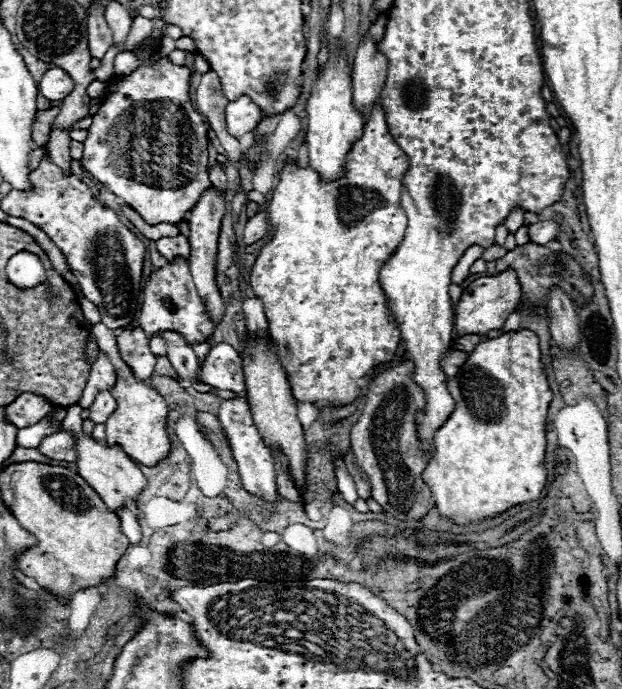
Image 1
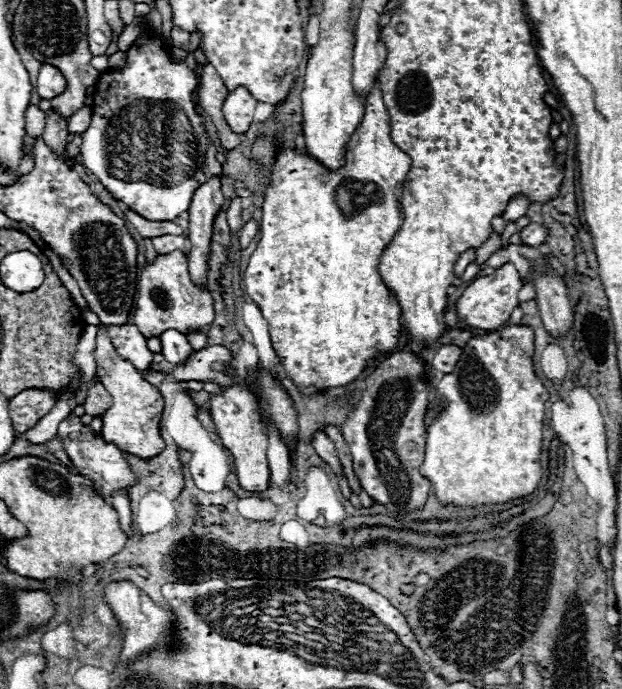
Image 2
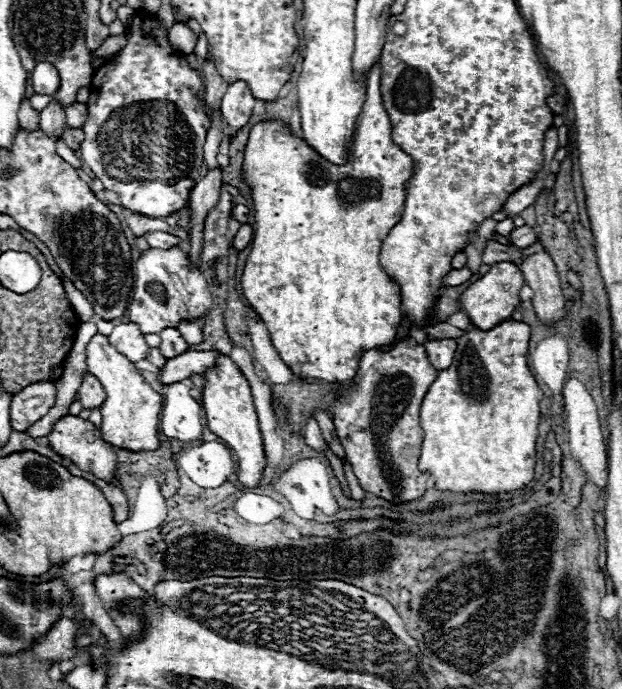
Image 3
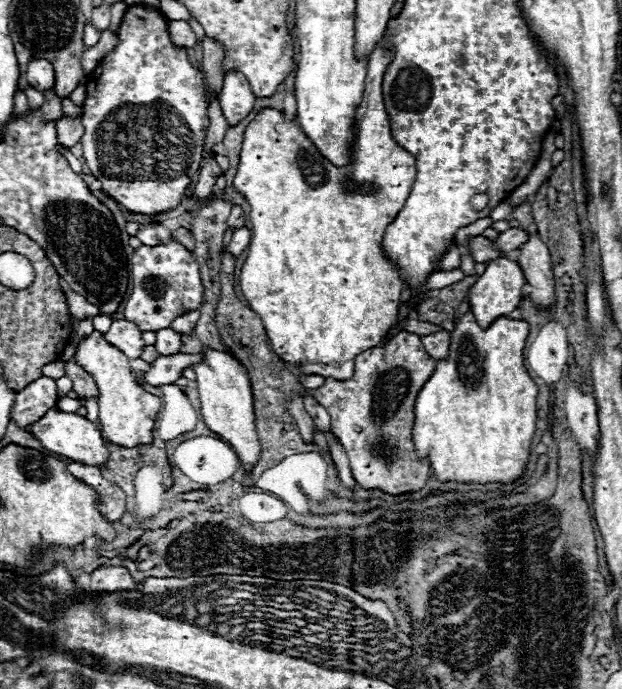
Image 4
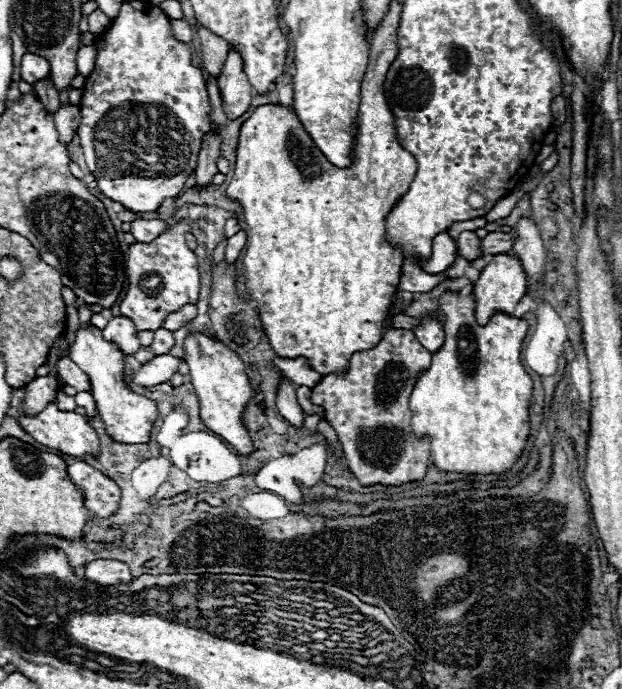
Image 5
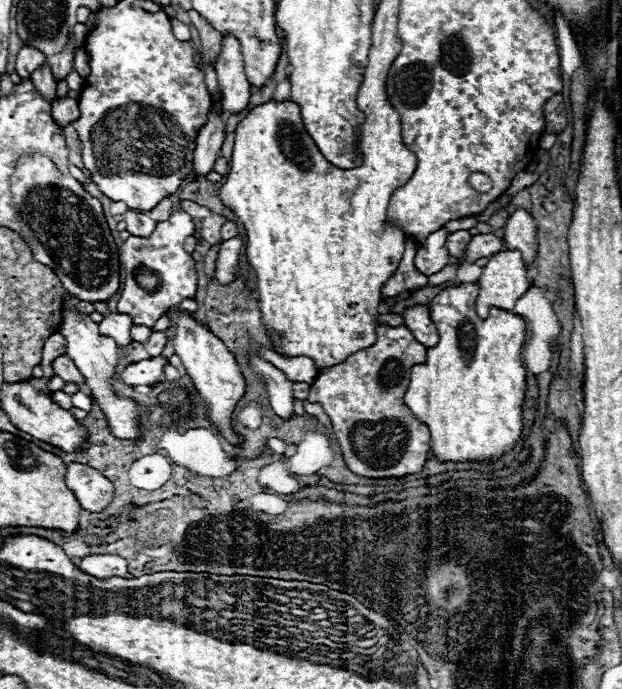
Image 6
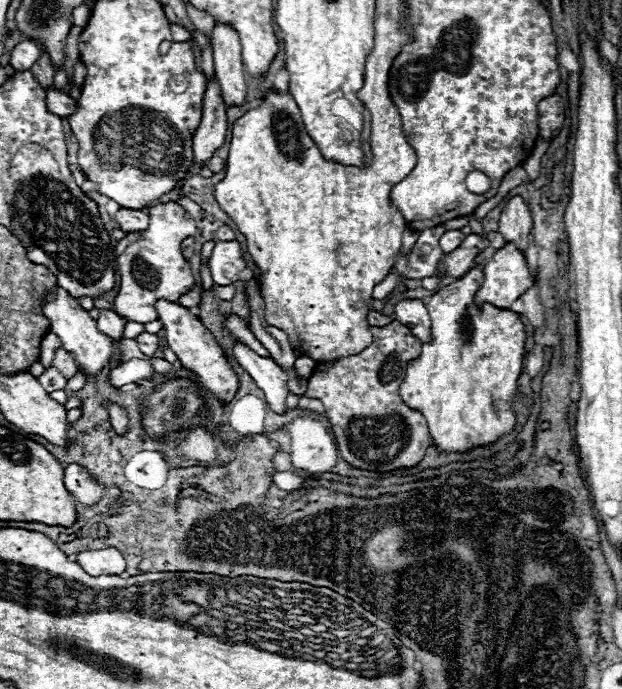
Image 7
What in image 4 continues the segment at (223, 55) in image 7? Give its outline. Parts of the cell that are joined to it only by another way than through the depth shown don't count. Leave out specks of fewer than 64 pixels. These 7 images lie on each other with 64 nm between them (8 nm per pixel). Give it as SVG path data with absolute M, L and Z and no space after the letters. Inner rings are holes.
M230 72L224 76L224 88L218 100L228 124L236 126L240 120L244 120L250 114L256 96L252 94L248 80L240 72Z

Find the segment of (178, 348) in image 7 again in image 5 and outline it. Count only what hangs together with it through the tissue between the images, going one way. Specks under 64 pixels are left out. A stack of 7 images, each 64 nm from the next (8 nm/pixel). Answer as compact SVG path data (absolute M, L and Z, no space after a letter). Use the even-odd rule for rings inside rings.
M190 334L184 348L184 360L190 368L192 386L200 400L202 422L206 424L206 428L220 434L228 444L232 444L238 454L250 456L254 452L254 442L244 426L242 414L246 410L246 404L252 400L252 386L244 362L238 358L238 354L232 354L232 350L228 350L222 342L210 340L204 334Z

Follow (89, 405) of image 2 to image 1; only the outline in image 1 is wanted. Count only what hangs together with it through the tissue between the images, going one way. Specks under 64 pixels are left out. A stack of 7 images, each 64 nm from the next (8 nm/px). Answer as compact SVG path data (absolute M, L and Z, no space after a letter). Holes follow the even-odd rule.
M100 392L96 396L96 402L88 408L90 410L90 420L94 424L104 424L116 410L116 400L110 392Z

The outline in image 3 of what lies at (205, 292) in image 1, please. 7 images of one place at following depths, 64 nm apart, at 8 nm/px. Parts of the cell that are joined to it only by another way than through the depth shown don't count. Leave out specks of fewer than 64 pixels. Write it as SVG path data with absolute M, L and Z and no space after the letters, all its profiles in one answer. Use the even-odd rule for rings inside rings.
M208 170L208 174L196 182L196 186L190 192L190 260L192 266L200 270L200 250L204 244L204 220L206 214L218 204L220 200L220 188L222 188L222 172Z

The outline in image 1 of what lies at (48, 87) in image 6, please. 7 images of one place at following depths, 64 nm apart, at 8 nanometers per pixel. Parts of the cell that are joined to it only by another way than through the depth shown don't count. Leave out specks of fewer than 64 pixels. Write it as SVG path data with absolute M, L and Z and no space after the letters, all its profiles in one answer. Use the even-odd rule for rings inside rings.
M52 130L50 142L46 146L50 150L52 162L64 170L64 174L72 174L72 158L70 158L70 136L68 132Z

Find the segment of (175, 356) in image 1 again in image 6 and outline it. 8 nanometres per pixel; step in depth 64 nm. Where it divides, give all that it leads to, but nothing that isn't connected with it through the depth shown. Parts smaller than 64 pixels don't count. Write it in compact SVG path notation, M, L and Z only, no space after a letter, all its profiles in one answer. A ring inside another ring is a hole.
M154 332L154 334L150 336L150 340L144 344L144 348L148 350L148 354L150 354L152 358L156 358L156 356L162 354L166 342L168 342L168 336L166 336L164 332Z

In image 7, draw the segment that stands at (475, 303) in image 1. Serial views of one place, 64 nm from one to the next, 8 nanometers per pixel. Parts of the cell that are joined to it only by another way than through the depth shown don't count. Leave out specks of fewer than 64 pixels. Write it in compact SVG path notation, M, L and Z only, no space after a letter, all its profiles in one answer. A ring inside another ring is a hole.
M506 244L484 264L484 282L476 294L476 304L488 302L508 310L534 284L526 256L514 244Z

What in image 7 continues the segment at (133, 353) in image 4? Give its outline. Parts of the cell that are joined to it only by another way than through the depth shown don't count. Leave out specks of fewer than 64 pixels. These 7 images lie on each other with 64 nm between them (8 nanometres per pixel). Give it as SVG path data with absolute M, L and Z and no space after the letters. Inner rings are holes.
M100 310L100 318L96 322L98 322L102 334L108 334L114 340L122 340L126 322L114 310Z

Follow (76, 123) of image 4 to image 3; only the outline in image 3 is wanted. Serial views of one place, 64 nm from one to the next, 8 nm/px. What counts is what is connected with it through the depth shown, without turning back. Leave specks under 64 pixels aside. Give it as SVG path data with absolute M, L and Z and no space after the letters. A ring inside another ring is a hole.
M66 128L64 130L64 136L62 136L62 140L68 144L68 148L72 148L72 150L78 150L78 146L80 146L80 142L84 140L84 132L78 128L78 130L70 130L70 128Z

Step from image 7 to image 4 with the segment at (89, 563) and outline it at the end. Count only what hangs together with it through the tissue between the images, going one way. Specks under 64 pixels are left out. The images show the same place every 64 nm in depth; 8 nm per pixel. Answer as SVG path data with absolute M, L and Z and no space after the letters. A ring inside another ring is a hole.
M100 566L92 572L92 588L96 592L120 592L120 590L136 590L136 582L126 568L116 566Z

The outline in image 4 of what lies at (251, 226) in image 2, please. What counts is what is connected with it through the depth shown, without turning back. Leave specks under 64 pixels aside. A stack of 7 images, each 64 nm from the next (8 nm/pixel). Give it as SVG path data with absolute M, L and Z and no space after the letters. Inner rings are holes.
M244 226L244 228L238 228L228 244L228 252L232 252L234 256L240 256L242 250L250 244L250 230Z

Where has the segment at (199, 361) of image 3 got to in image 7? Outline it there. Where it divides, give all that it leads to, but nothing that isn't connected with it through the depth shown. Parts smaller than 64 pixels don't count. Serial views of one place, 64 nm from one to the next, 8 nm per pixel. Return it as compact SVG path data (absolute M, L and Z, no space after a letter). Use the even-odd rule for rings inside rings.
M128 360L124 364L120 364L118 368L110 370L110 382L114 386L126 386L138 380L150 380L156 374L154 366L146 360Z

